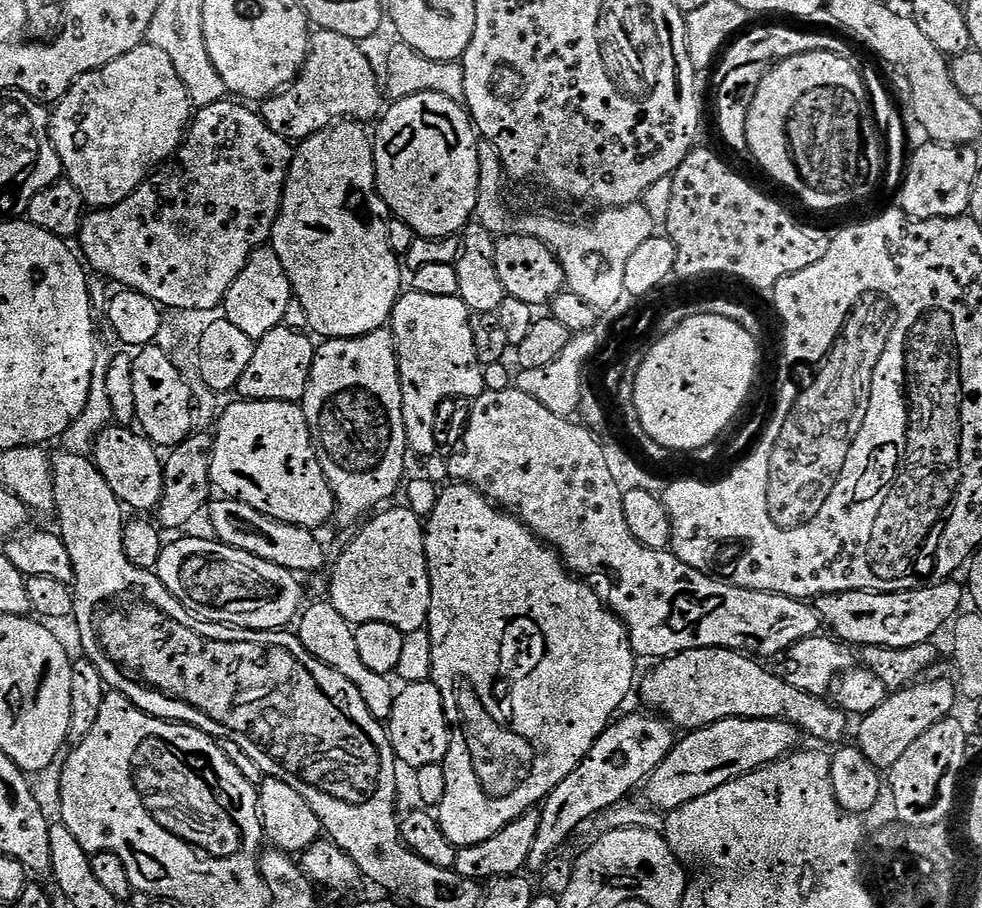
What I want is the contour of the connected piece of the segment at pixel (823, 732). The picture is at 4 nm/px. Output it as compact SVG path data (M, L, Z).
M699 648L686 650L676 656L661 659L660 664L644 680L644 700L649 709L655 710L669 724L680 730L705 728L726 718L746 718L747 720L785 720L793 724L807 737L813 736L824 744L836 746L848 732L850 717L831 699L815 696L806 690L798 690L798 686L790 686L783 675L775 676L768 668L763 668L759 659L731 648Z

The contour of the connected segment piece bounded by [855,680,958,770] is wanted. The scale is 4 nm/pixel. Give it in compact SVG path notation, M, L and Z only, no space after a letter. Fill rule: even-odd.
M932 680L929 684L916 682L907 688L893 691L878 710L859 721L860 729L856 732L855 743L870 758L878 770L891 770L894 762L930 730L938 721L953 715L952 707L956 704L957 689L948 680ZM953 688L953 689L952 689Z

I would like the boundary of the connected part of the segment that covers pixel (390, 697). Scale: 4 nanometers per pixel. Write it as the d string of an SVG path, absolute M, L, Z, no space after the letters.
M331 602L311 604L309 603L303 609L298 620L298 625L300 624L298 635L302 646L310 654L314 654L314 658L318 658L323 664L330 666L350 682L354 682L354 686L358 686L372 717L375 720L387 722L396 701L397 689L392 688L393 681L382 674L374 674L374 670L370 670L362 662L362 657L358 654L358 642L354 642L353 625L349 624L346 618L342 618L342 614L338 614L338 610L334 610Z

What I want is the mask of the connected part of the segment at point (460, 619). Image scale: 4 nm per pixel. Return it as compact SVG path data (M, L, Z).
M452 482L449 485L448 489L445 487L441 491L431 516L426 520L424 541L428 573L432 583L430 614L426 630L432 639L432 671L435 673L435 683L441 686L452 684L452 692L456 695L456 712L460 715L460 725L455 725L452 744L443 762L446 774L446 798L442 798L438 809L442 834L446 834L450 843L459 850L466 846L474 846L478 842L486 842L486 838L494 838L494 834L498 834L502 826L514 822L523 812L533 811L545 796L552 793L554 786L558 786L558 782L562 782L562 778L570 774L570 770L580 765L582 758L586 758L596 739L608 729L608 725L621 711L620 703L627 698L628 691L636 680L638 657L632 651L628 630L622 621L600 599L591 583L568 571L555 548L545 544L532 529L521 520L517 520L511 512L492 503L479 489L461 482Z

